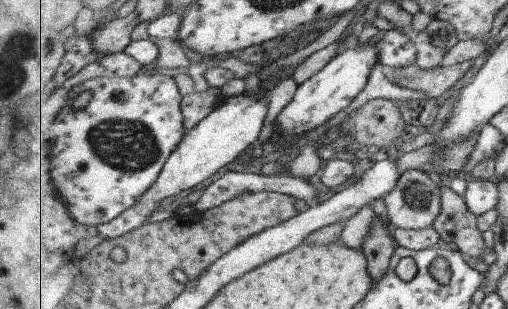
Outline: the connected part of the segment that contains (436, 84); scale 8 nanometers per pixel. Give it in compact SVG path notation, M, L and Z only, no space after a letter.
M473 61L452 66L439 66L434 70L423 69L418 63L405 67L388 70L389 79L401 87L417 91L424 91L440 101L445 98L445 93L453 89L473 67Z

